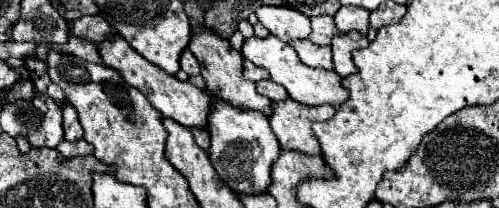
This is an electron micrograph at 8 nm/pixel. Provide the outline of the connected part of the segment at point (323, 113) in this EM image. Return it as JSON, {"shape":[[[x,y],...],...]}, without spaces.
{"shape":[[[287,97],[275,101],[273,115],[269,117],[271,129],[277,135],[281,149],[293,149],[301,153],[319,155],[319,141],[311,131],[313,121],[327,121],[333,117],[335,107],[331,105],[301,105],[299,101]]]}

